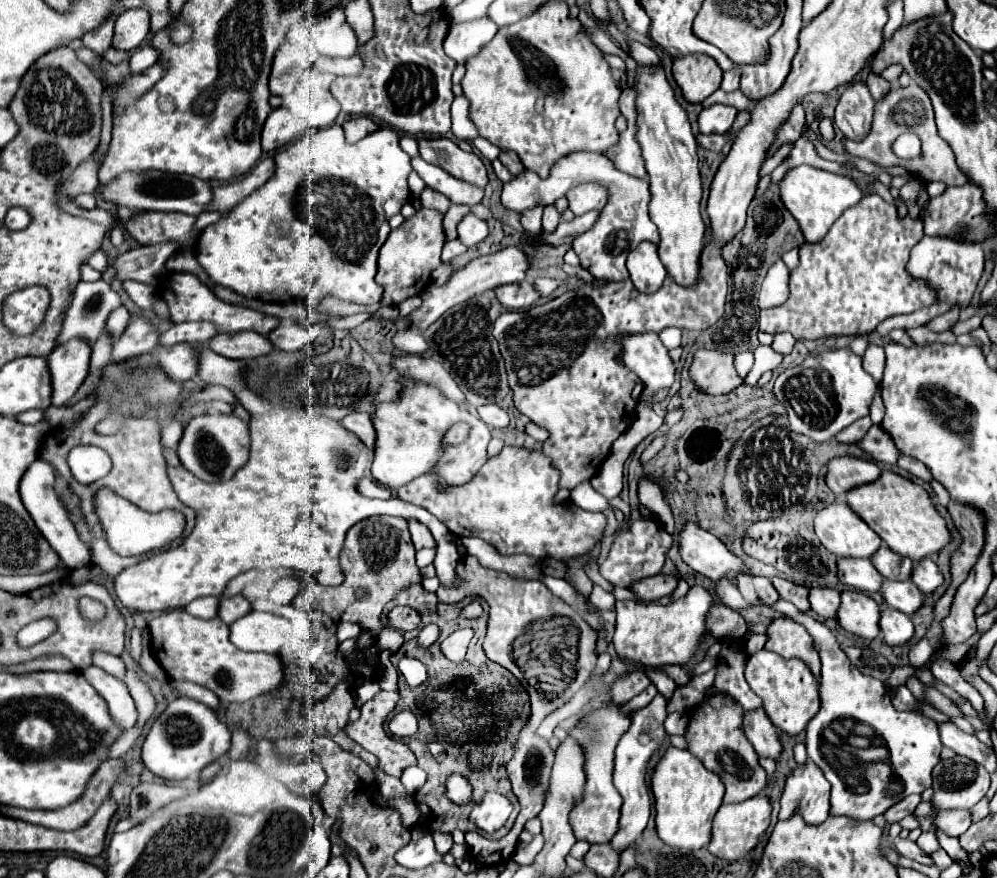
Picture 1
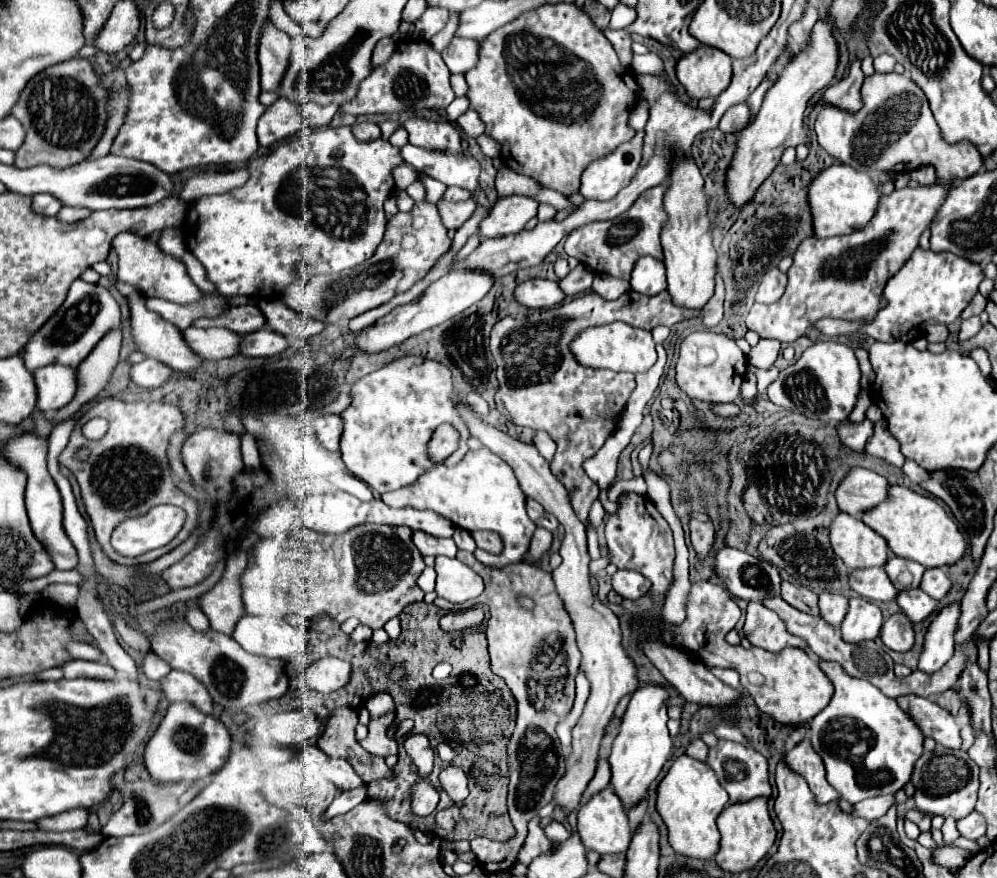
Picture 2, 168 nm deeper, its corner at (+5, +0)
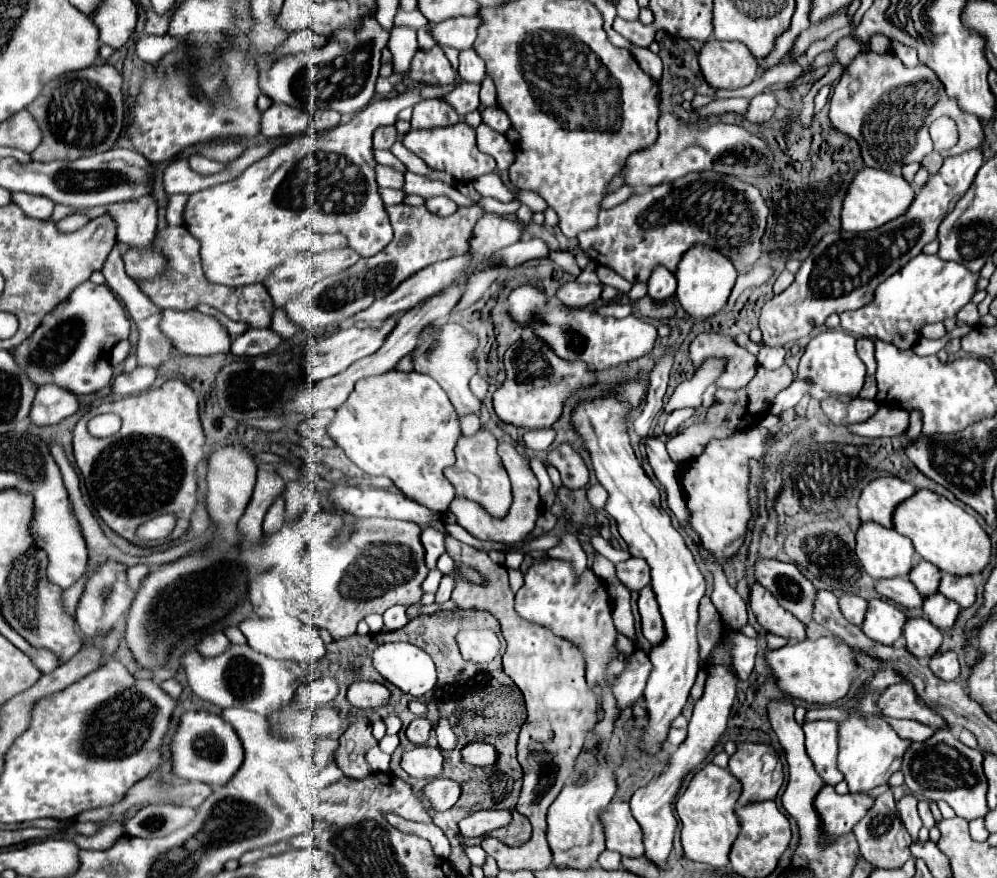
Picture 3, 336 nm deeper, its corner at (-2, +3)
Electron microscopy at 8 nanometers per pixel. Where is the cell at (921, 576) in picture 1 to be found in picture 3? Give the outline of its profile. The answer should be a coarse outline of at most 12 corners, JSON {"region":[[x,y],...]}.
{"region":[[943,574],[939,592],[969,608],[977,600],[971,576]]}

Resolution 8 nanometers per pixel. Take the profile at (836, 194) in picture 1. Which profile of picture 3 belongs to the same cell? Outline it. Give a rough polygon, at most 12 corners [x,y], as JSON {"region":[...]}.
{"region":[[863,168],[841,226],[867,232],[903,216],[915,196],[901,174]]}

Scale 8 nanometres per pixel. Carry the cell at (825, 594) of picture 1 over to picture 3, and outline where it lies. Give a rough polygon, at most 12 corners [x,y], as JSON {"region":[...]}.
{"region":[[855,594],[839,598],[843,616],[861,626],[867,600]]}

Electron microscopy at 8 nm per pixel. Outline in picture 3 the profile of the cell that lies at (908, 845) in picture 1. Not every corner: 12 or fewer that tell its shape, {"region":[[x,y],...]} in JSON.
{"region":[[913,794],[897,800],[897,810],[913,840],[923,826]]}

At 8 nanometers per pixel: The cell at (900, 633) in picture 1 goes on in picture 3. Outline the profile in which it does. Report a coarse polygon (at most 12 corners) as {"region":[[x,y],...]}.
{"region":[[925,618],[907,620],[907,650],[931,658],[943,634]]}

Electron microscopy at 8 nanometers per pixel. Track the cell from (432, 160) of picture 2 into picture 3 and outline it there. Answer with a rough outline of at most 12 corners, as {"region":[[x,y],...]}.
{"region":[[475,128],[409,130],[403,146],[429,168],[479,178],[495,170]]}

